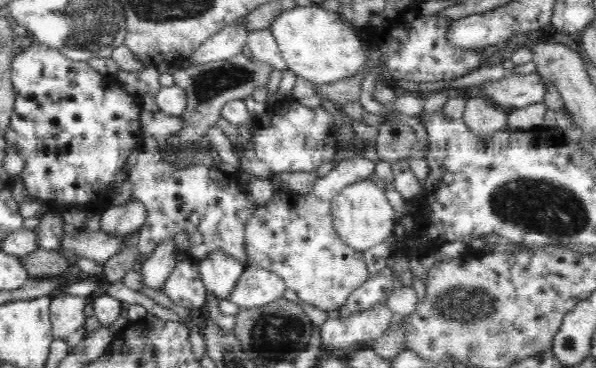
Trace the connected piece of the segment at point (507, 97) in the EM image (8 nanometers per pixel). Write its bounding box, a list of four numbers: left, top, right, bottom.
[482,73,548,109]

